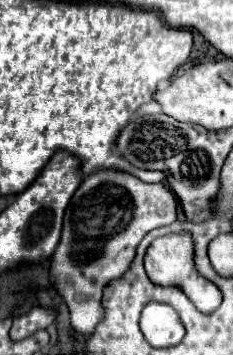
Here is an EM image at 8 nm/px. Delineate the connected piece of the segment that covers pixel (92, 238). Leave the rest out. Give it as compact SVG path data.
M99 169L83 179L65 211L61 243L51 257L51 281L65 299L77 333L91 335L103 321L103 287L127 273L137 245L151 229L177 219L177 205L177 195L165 183L145 183L121 169Z

